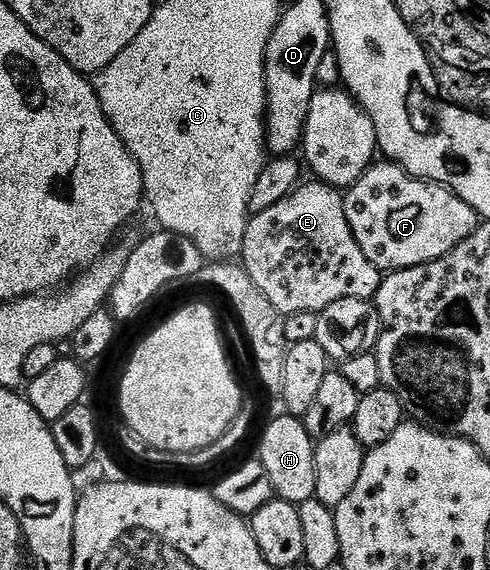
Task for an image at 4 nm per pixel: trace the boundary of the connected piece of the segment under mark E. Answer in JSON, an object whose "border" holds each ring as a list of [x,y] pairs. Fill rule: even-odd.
{"border":[[[312,183],[313,185],[302,184],[293,192],[286,195],[285,198],[279,200],[273,207],[267,211],[259,211],[252,214],[249,219],[249,226],[243,235],[243,247],[241,248],[240,264],[245,266],[247,275],[251,275],[251,280],[255,283],[255,287],[259,287],[259,291],[263,291],[263,295],[267,295],[267,300],[276,307],[285,317],[290,317],[296,313],[322,313],[331,303],[335,303],[339,299],[363,299],[364,301],[373,301],[377,296],[379,287],[383,280],[382,270],[375,267],[375,263],[371,263],[371,259],[367,259],[367,255],[363,255],[363,247],[359,247],[359,243],[355,239],[355,235],[351,231],[351,227],[345,218],[345,199],[338,190],[320,183]]]}

